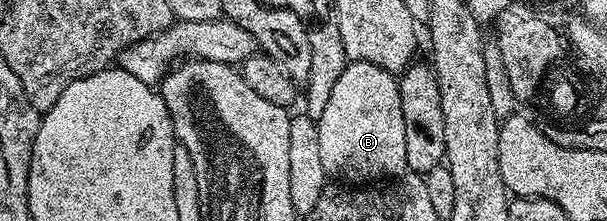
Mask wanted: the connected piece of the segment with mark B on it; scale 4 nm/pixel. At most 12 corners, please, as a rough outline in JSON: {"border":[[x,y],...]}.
{"border":[[350,61],[316,124],[329,176],[406,171],[399,82]]}

